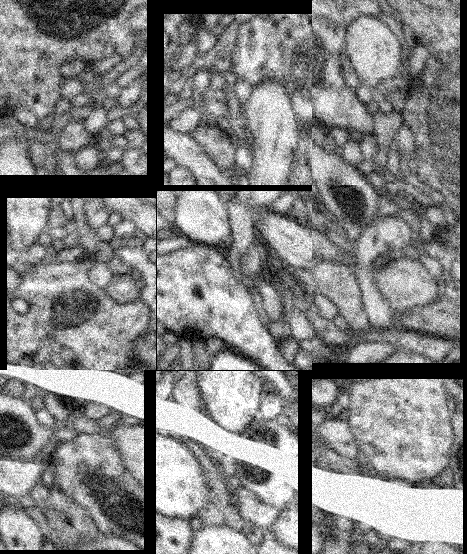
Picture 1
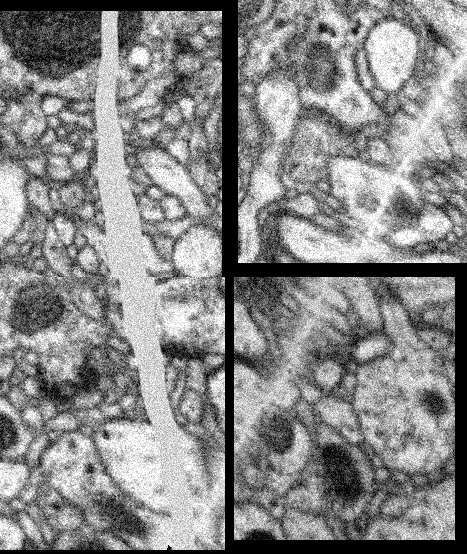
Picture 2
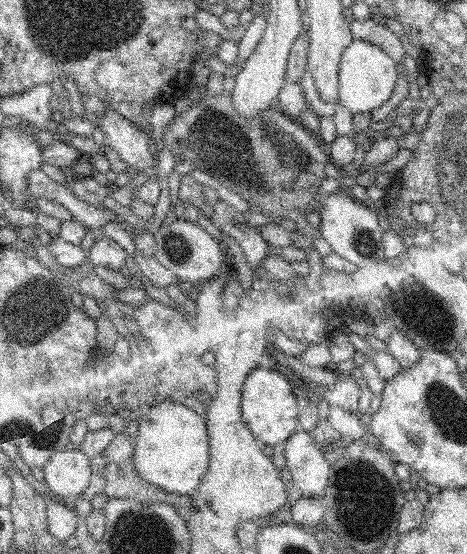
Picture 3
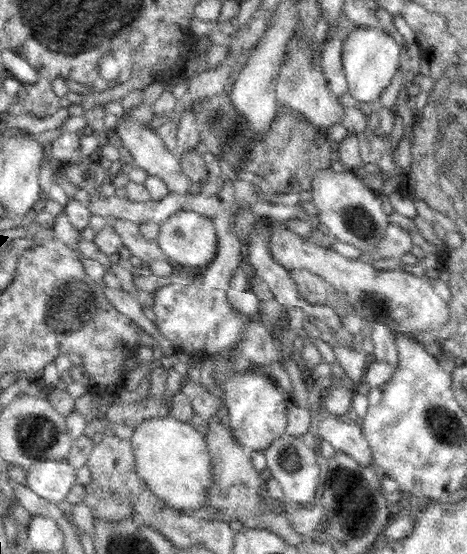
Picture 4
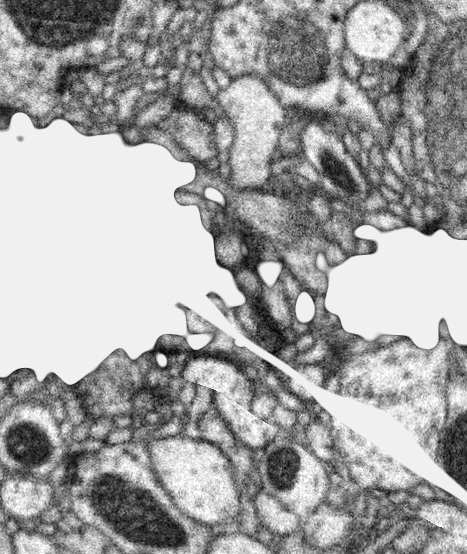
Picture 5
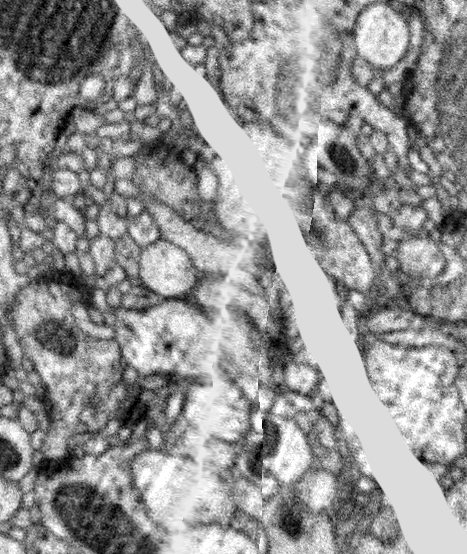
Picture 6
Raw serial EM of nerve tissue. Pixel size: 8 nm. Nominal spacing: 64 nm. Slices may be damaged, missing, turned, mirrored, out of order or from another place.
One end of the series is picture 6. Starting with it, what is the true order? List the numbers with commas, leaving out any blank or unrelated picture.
6, 5, 1, 2, 4, 3

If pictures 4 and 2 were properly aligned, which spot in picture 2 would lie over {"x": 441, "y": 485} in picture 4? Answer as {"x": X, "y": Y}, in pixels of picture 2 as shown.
{"x": 433, "y": 462}

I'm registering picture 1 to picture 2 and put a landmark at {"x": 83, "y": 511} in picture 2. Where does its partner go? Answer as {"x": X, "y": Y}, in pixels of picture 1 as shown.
{"x": 98, "y": 508}

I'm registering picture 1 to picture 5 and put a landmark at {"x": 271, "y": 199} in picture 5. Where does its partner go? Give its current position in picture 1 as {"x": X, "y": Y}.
{"x": 278, "y": 219}

